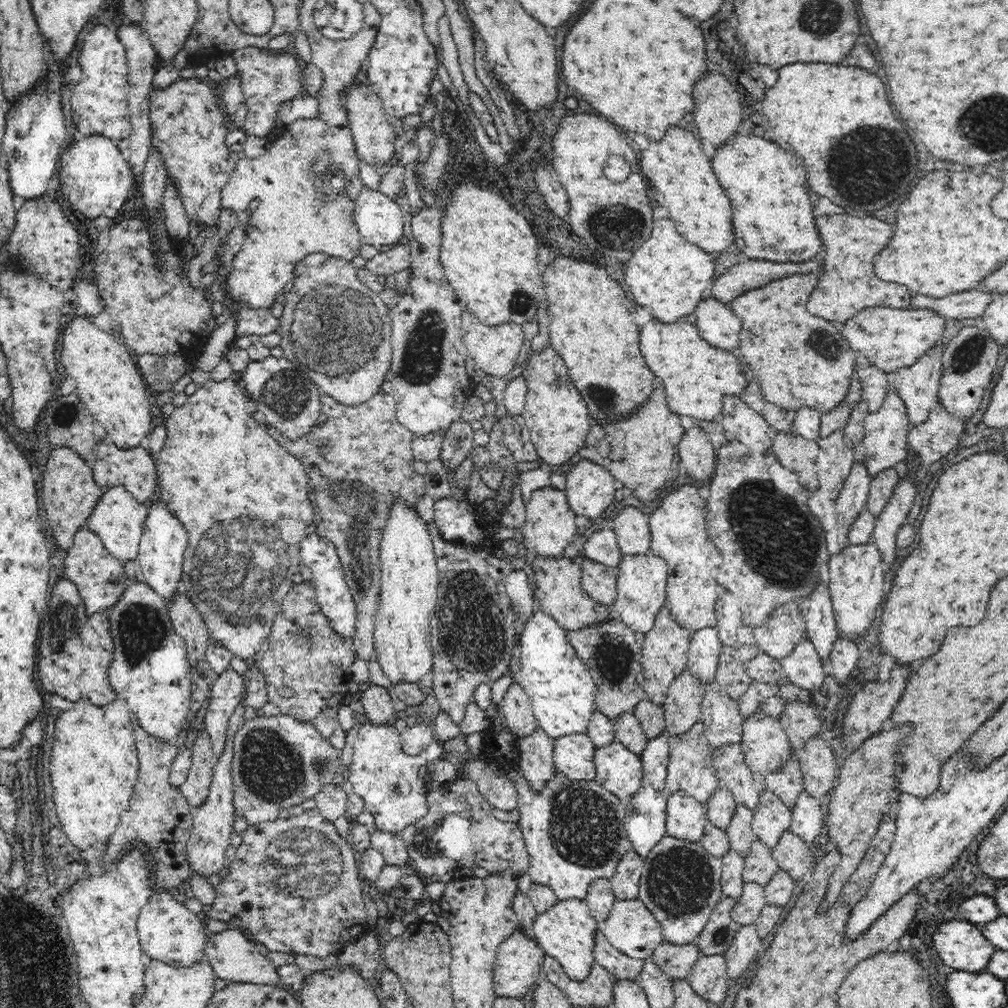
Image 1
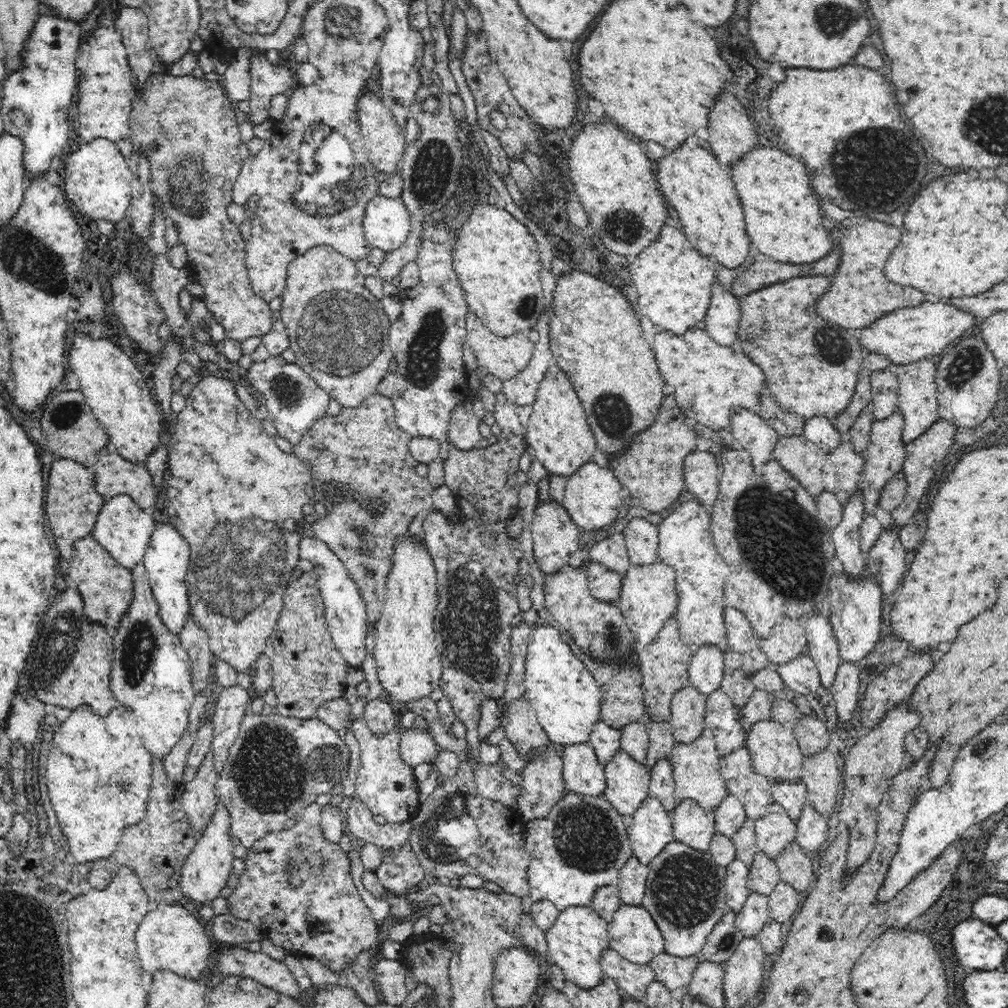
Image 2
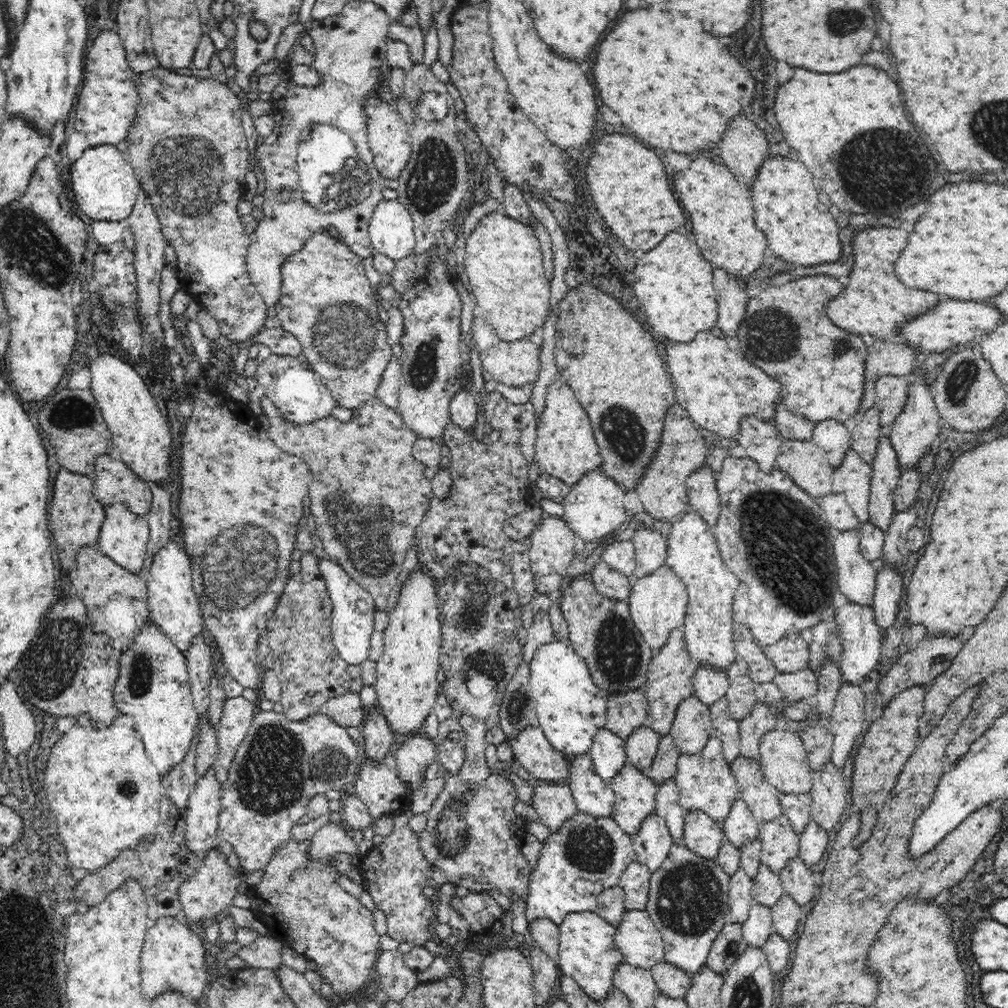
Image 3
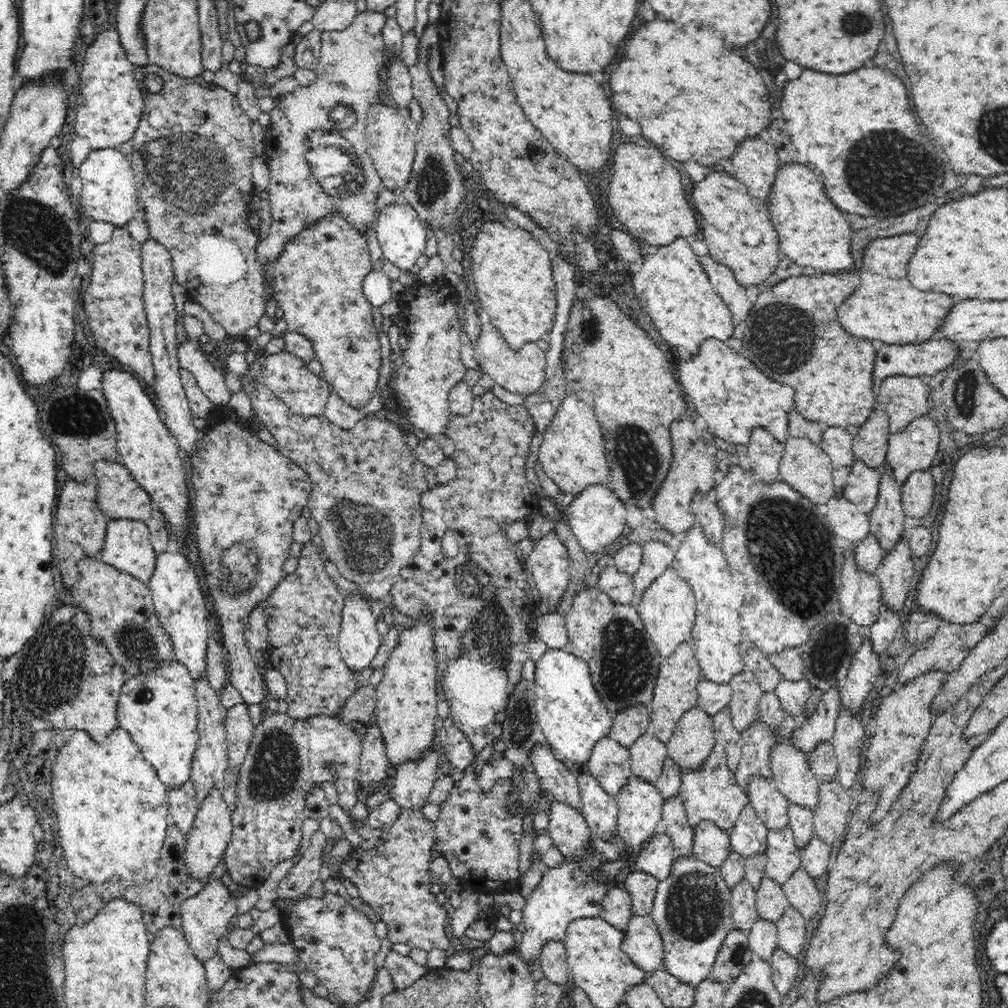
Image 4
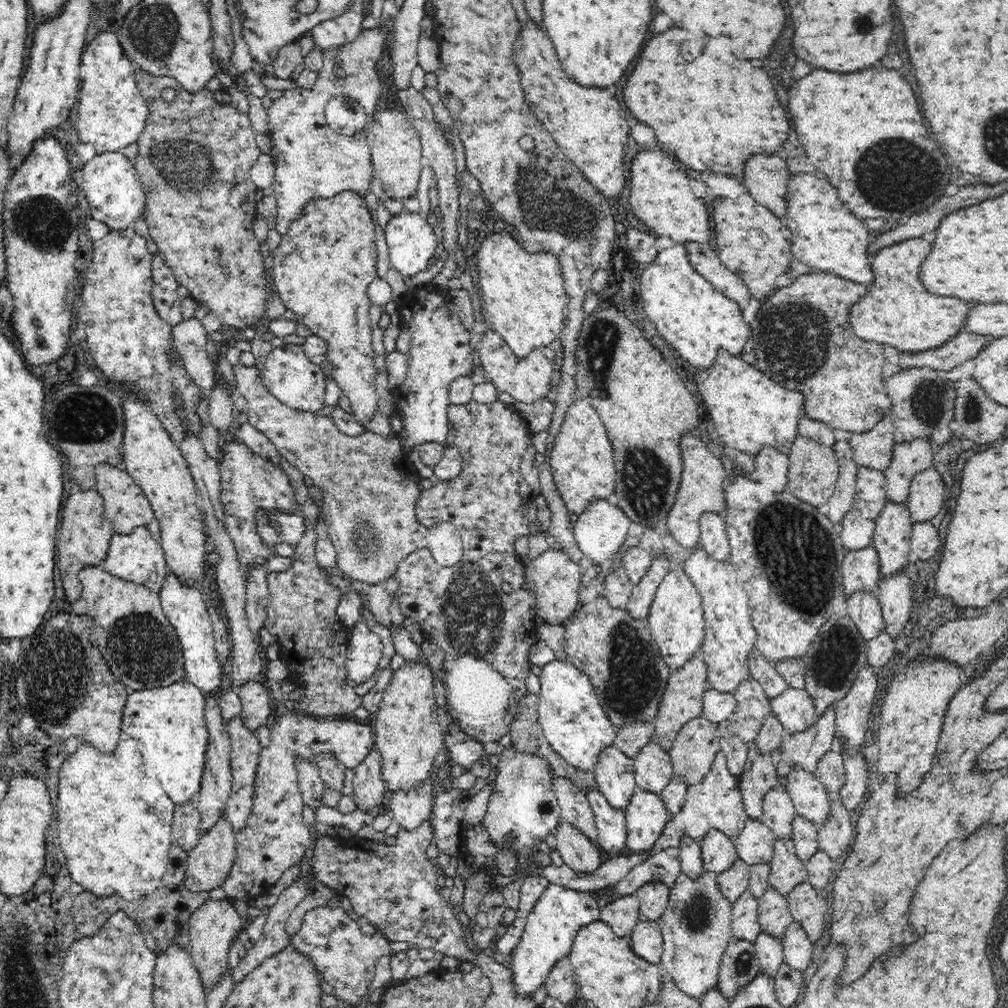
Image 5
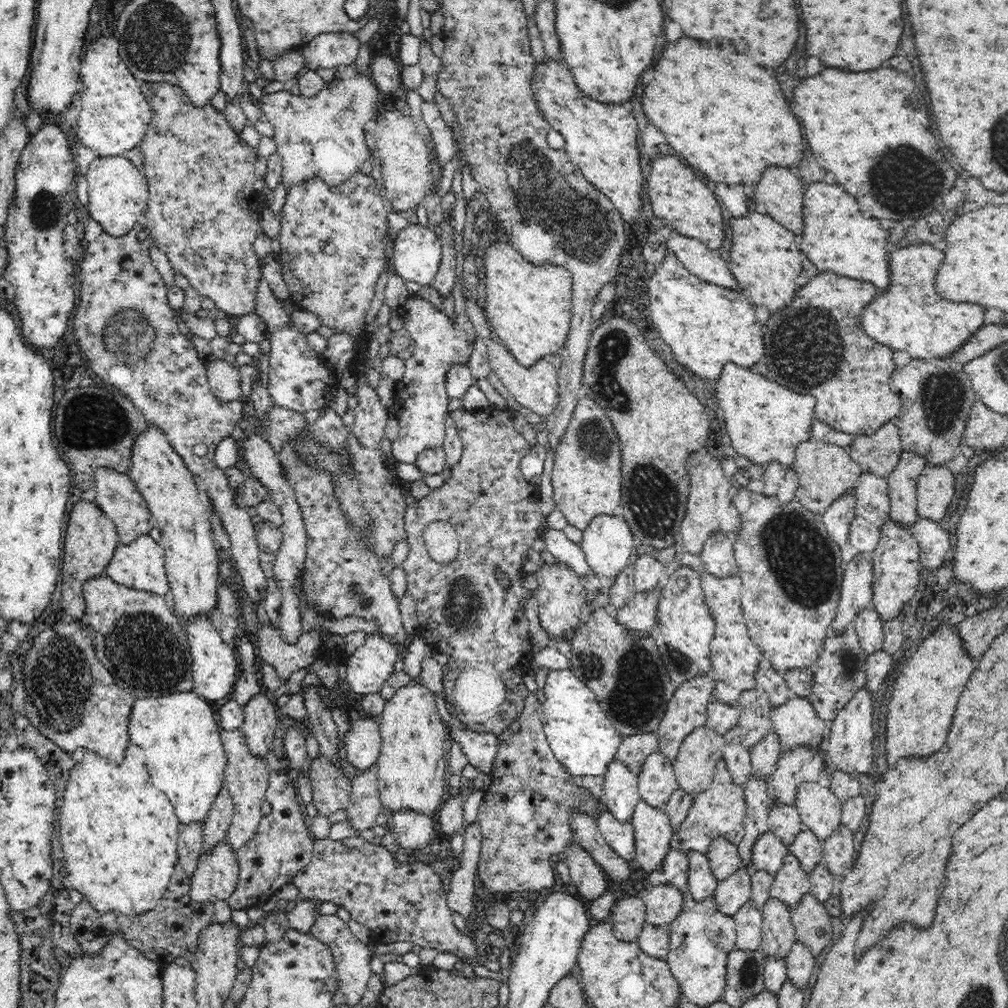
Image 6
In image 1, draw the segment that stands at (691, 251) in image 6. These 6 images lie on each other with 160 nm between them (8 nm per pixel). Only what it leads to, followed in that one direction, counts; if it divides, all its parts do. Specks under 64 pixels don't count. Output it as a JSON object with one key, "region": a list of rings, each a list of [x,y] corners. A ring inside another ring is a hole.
{"region":[[[710,297],[701,299],[694,306],[692,316],[696,316],[696,330],[708,345],[732,352],[740,340],[740,320],[727,305]]]}

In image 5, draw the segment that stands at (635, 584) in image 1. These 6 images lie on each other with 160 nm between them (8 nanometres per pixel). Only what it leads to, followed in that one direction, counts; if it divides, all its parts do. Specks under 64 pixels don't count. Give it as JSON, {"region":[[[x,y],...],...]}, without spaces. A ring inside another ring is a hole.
{"region":[[[683,569],[672,570],[662,578],[654,595],[650,611],[647,612],[647,623],[664,662],[675,670],[692,655],[700,655],[705,622],[702,598]]]}

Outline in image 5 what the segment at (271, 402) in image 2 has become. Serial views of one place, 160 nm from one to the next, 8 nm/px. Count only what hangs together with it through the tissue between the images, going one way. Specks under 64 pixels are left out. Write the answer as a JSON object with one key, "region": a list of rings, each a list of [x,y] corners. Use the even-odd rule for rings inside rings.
{"region":[[[286,344],[282,347],[275,347],[265,358],[264,367],[261,370],[261,379],[267,390],[282,404],[314,414],[319,414],[320,410],[326,406],[324,403],[326,394],[324,378],[325,373],[320,370],[319,365],[308,359],[302,345]]]}

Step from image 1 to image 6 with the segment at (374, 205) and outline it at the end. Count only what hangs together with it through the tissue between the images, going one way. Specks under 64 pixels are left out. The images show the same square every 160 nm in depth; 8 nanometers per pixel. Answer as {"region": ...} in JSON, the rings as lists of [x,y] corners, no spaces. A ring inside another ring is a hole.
{"region":[[[411,221],[397,234],[393,264],[404,280],[430,285],[441,264],[440,237],[432,228]]]}

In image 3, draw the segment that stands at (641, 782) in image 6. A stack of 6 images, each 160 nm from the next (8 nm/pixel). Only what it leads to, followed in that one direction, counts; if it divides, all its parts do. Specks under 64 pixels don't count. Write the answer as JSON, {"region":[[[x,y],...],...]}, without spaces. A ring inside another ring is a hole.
{"region":[[[648,723],[636,728],[625,741],[627,763],[633,763],[638,770],[648,773],[659,748],[658,738],[659,734]]]}

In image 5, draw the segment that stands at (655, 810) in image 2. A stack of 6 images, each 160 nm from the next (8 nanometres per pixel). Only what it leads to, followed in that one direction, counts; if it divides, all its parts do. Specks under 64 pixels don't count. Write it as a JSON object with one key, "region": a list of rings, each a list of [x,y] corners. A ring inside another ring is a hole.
{"region":[[[666,848],[634,865],[630,872],[613,886],[608,898],[612,900],[633,894],[639,886],[646,883],[662,883],[671,888],[680,871],[679,849]]]}

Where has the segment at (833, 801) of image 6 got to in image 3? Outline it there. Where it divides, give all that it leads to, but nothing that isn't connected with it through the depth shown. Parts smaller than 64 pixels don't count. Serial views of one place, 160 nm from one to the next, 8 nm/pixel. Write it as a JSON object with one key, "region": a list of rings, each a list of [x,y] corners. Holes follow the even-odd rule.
{"region":[[[776,730],[760,739],[762,772],[768,782],[782,793],[809,794],[812,788],[811,766],[803,742],[774,742]]]}

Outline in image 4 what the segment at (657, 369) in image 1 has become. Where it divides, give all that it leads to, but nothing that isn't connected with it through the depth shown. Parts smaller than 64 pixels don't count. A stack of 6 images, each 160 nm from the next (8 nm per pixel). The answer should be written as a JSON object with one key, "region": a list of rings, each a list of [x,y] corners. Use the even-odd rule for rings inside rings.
{"region":[[[706,338],[699,344],[696,351],[698,354],[692,355],[694,360],[686,362],[680,372],[675,372],[680,374],[677,376],[680,388],[687,392],[687,400],[692,402],[696,412],[707,422],[707,429],[715,437],[732,444],[748,445],[752,428],[765,428],[776,440],[784,444],[788,437],[788,414],[794,410],[794,390],[788,385],[768,378],[763,372],[756,370],[756,366],[750,360],[746,360],[745,356],[740,356],[730,348],[727,343],[717,338]]]}

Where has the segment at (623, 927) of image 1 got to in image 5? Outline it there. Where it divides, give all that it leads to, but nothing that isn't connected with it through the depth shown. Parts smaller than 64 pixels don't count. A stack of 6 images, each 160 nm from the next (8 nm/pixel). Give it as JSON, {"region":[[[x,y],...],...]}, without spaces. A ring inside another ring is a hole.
{"region":[[[638,921],[632,930],[631,950],[636,956],[656,966],[663,954],[663,935],[657,921]]]}

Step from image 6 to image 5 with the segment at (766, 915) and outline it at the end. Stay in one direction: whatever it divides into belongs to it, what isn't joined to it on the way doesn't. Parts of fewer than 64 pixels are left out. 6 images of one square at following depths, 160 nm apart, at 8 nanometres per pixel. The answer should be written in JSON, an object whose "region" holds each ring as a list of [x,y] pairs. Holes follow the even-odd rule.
{"region":[[[770,887],[757,901],[761,930],[782,940],[786,926],[793,922],[787,897]]]}

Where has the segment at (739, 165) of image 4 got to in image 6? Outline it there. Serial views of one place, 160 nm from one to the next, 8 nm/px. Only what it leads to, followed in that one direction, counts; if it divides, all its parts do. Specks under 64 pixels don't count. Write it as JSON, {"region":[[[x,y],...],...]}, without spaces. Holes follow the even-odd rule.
{"region":[[[768,166],[759,175],[755,185],[749,189],[751,195],[756,197],[761,212],[770,215],[776,222],[781,223],[782,226],[785,226],[793,233],[801,233],[803,224],[802,190],[804,190],[804,186],[800,184],[800,180],[790,170],[786,170],[786,168],[770,168]]]}

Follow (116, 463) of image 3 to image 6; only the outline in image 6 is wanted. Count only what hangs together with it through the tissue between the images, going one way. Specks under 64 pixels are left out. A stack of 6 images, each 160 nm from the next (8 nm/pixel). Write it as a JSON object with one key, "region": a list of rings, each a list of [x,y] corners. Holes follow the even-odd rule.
{"region":[[[112,468],[97,469],[94,488],[96,490],[94,502],[116,526],[120,543],[132,543],[140,534],[149,534],[152,528],[157,527],[157,521],[150,512],[147,502],[128,474],[114,471]]]}

